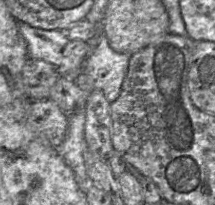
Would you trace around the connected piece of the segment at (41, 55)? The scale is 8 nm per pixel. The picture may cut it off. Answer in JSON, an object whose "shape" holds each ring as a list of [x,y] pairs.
{"shape":[[[18,21],[18,29],[26,41],[29,58],[41,59],[59,68],[63,49],[69,42],[63,31],[41,29],[21,21]]]}

